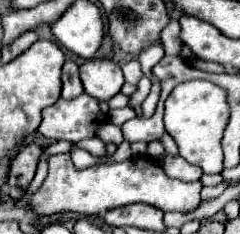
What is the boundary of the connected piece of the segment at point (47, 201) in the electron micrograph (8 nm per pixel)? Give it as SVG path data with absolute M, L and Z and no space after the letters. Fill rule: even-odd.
M70 153L52 155L48 159L48 177L36 193L24 193L16 205L26 205L34 215L54 215L54 213L78 213L84 217L102 215L114 207L124 207L130 203L148 203L162 211L192 211L200 203L202 183L184 183L180 179L168 177L160 163L152 157L130 157L122 163L102 163L86 169L76 169Z

